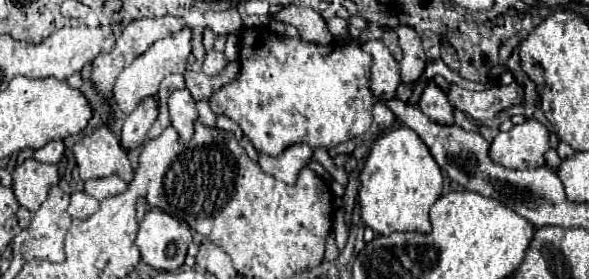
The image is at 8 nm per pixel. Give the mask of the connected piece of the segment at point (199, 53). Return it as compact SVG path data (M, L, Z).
M194 28L194 34L198 34L198 38L194 38L194 58L196 58L196 64L202 66L204 64L204 58L206 58L206 50L202 46L202 28Z

